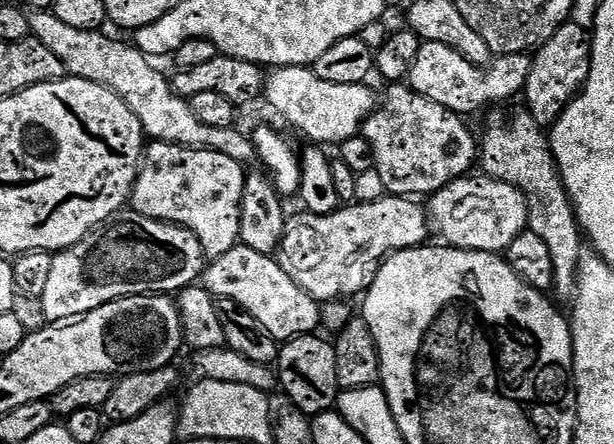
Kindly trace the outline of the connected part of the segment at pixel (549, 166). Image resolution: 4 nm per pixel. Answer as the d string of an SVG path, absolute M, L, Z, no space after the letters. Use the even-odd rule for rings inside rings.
M519 109L516 115L502 115L499 111L502 110L490 112L492 115L487 119L487 136L481 139L482 174L513 185L525 196L528 228L537 233L541 241L545 241L545 246L553 256L554 298L574 300L579 278L579 259L585 250L585 239L579 230L575 208L571 206L571 199L563 187L559 166L555 164L548 132L539 127L525 109Z

